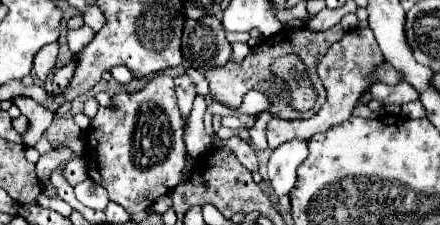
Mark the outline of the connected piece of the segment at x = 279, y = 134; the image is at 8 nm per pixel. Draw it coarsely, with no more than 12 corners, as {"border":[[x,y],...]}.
{"border":[[370,28],[348,30],[318,74],[326,104],[270,120],[270,150],[348,120],[384,56]]}

